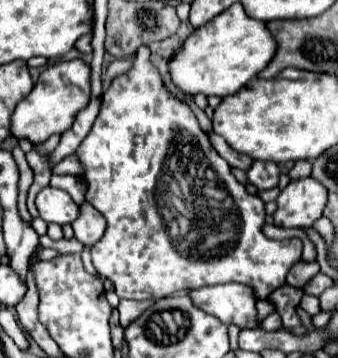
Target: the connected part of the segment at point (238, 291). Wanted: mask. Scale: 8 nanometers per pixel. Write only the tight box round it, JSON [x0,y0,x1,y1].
[188,283,261,329]

